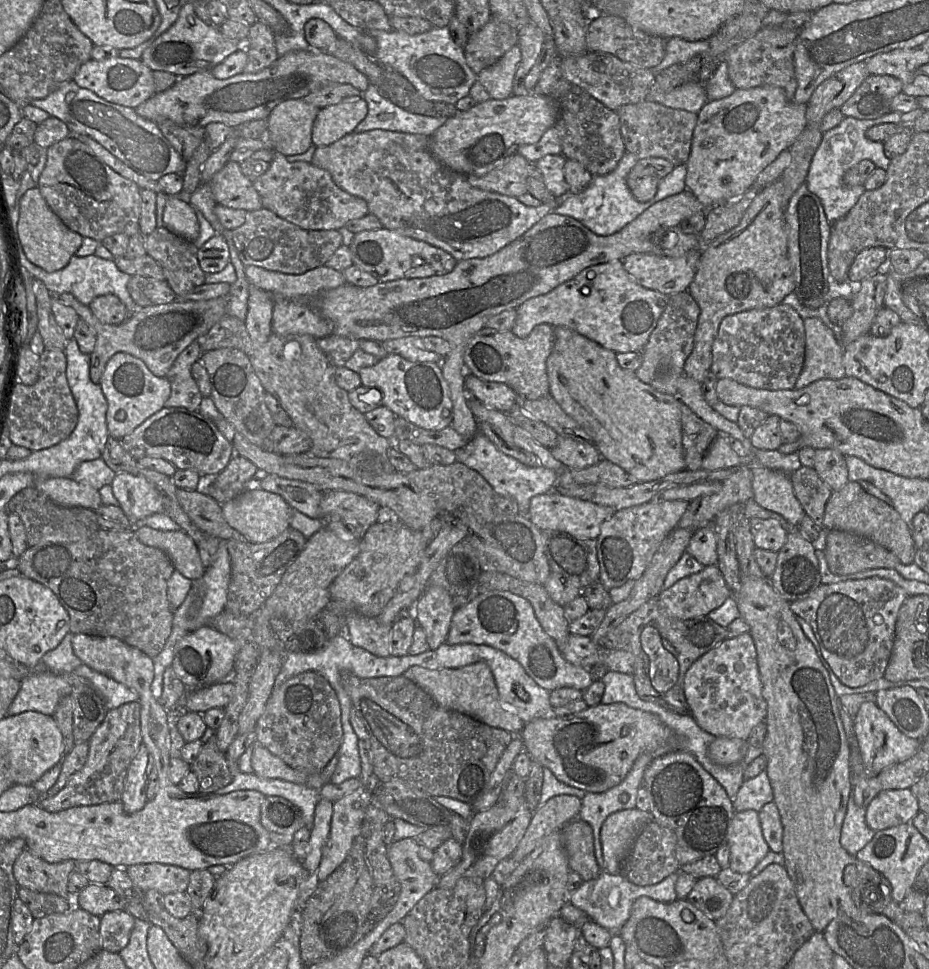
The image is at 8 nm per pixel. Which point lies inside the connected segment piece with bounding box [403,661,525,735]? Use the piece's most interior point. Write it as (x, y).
(471, 690)

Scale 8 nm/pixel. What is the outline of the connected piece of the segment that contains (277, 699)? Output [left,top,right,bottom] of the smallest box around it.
[255,674,343,774]

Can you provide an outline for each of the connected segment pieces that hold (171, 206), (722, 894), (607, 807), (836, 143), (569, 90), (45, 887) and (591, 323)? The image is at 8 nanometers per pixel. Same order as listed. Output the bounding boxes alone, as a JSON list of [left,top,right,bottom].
[[163,196,200,242],[687,876,734,921],[578,753,656,870],[805,111,901,223],[531,54,626,176],[13,849,77,898],[511,260,668,353]]

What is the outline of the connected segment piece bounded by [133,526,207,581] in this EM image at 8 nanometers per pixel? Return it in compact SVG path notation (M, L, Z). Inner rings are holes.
M147 526L134 527L141 543L164 551L171 559L175 570L192 581L203 577L207 568L202 564L198 546L183 531L161 531Z

